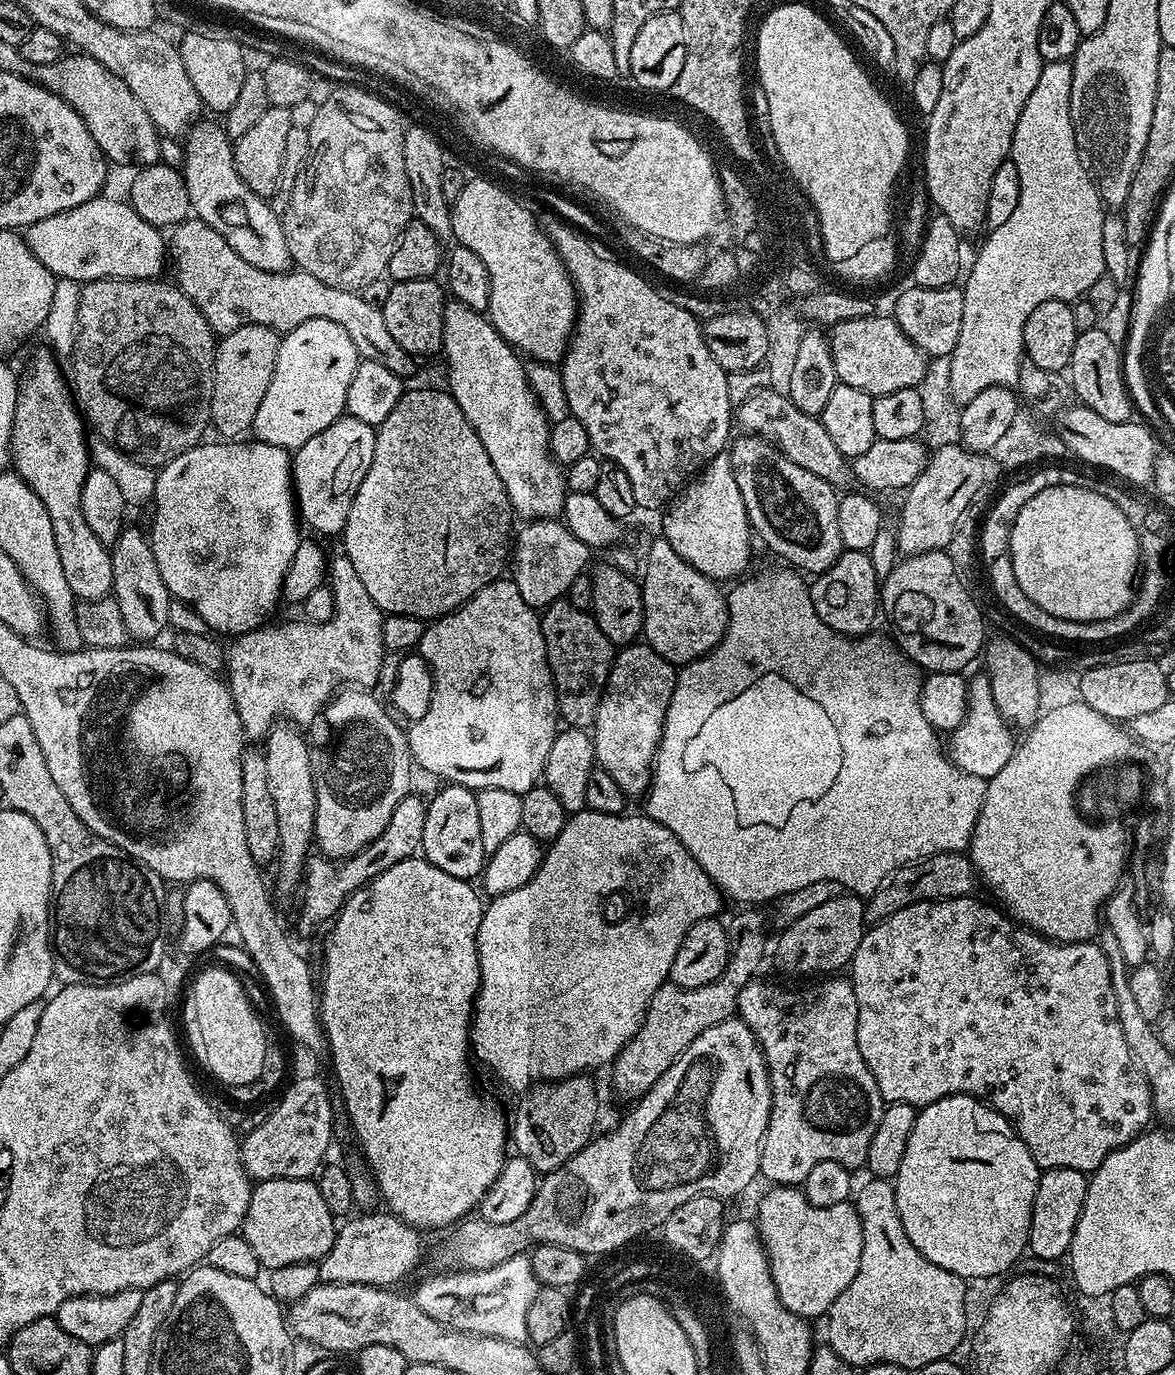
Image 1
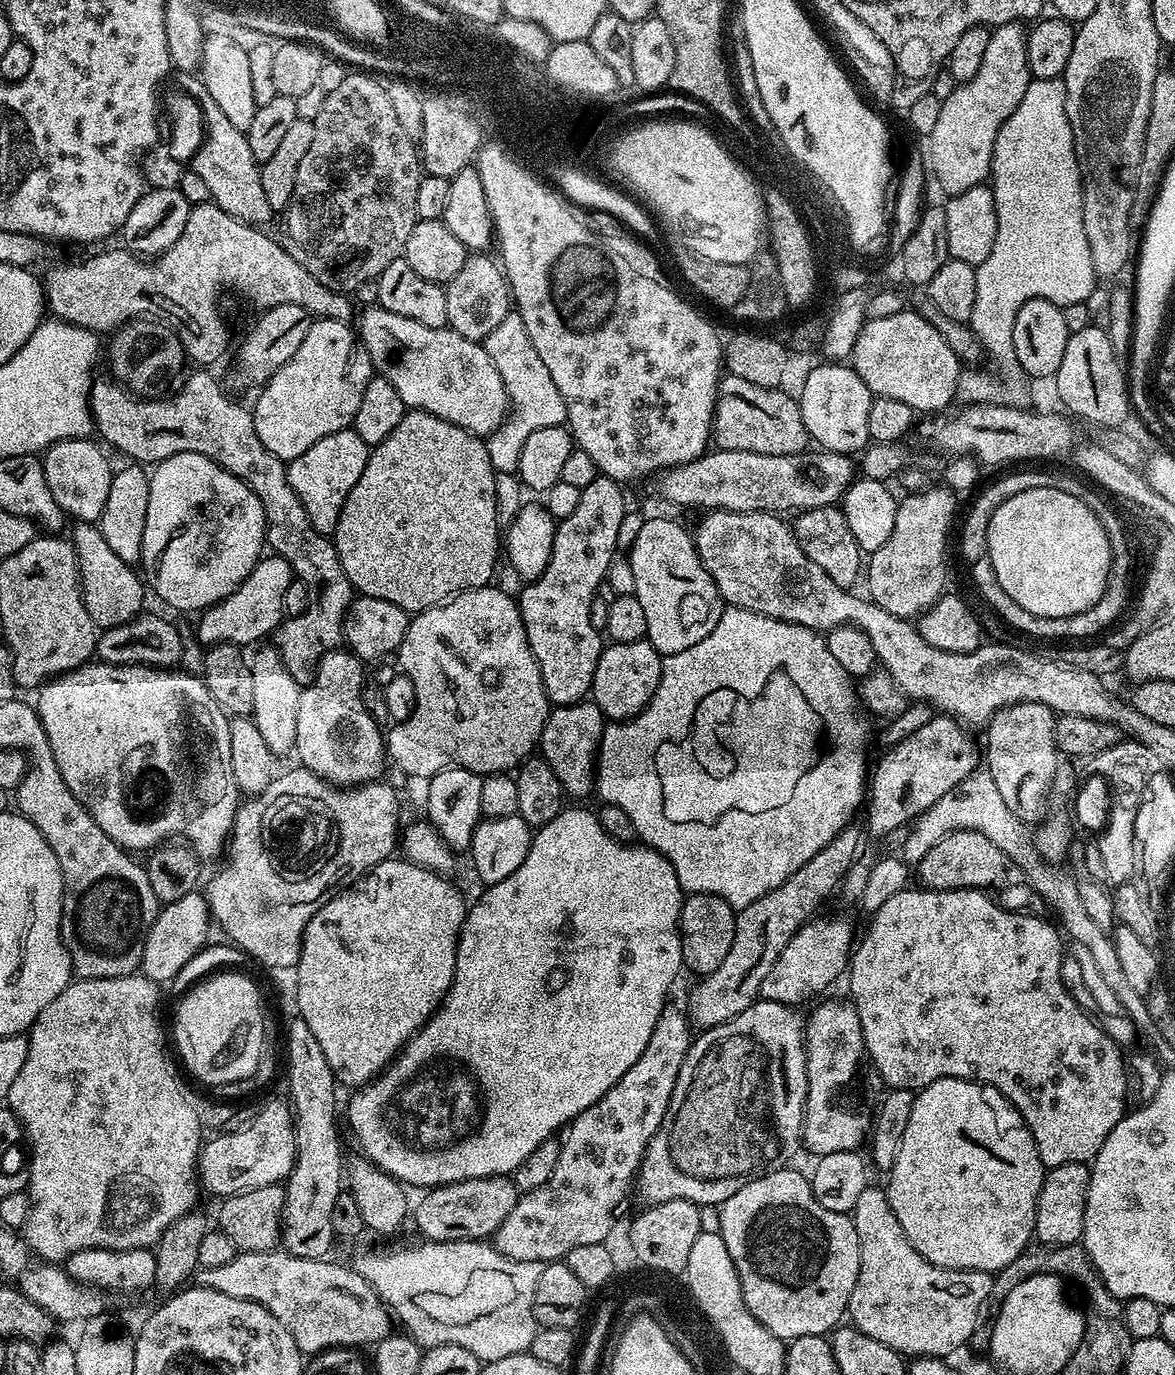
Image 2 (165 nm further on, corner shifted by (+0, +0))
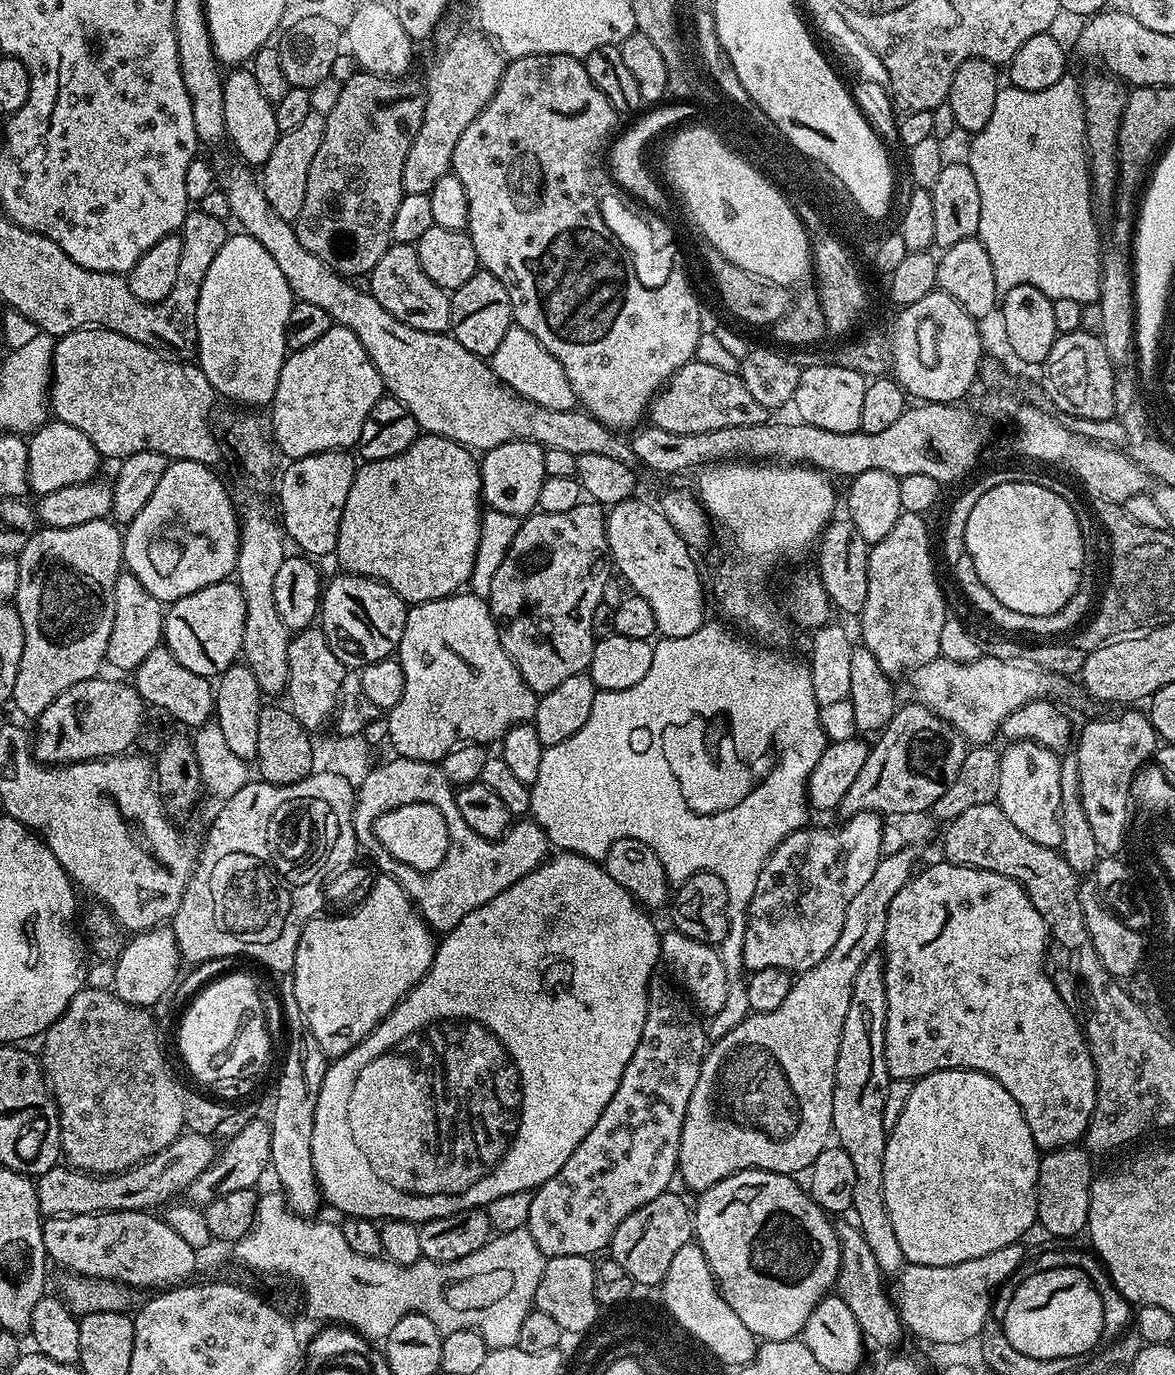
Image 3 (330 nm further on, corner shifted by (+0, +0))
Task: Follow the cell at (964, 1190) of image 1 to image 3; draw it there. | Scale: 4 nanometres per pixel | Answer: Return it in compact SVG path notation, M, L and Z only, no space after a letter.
M947 1068L941 1072L935 1072L929 1076L923 1076L922 1079L915 1081L910 1090L910 1098L906 1101L906 1106L902 1110L902 1115L898 1117L898 1122L894 1125L894 1130L888 1133L888 1141L886 1142L886 1150L884 1151L884 1165L882 1166L882 1182L884 1183L884 1197L886 1198L886 1210L890 1218L890 1226L894 1226L894 1234L898 1237L898 1246L902 1246L902 1254L908 1264L921 1264L922 1266L954 1266L958 1262L966 1262L970 1258L982 1258L982 1254L990 1254L993 1250L1002 1250L1002 1246L1010 1246L1011 1244L1023 1241L1024 1235L1031 1230L1032 1224L1037 1223L1036 1218L1036 1183L1038 1182L1038 1174L1040 1173L1040 1157L1030 1126L1026 1122L1023 1110L1018 1106L1018 1102L1014 1102L1011 1094L1003 1088L998 1081L990 1078L981 1072L971 1072L968 1068Z

